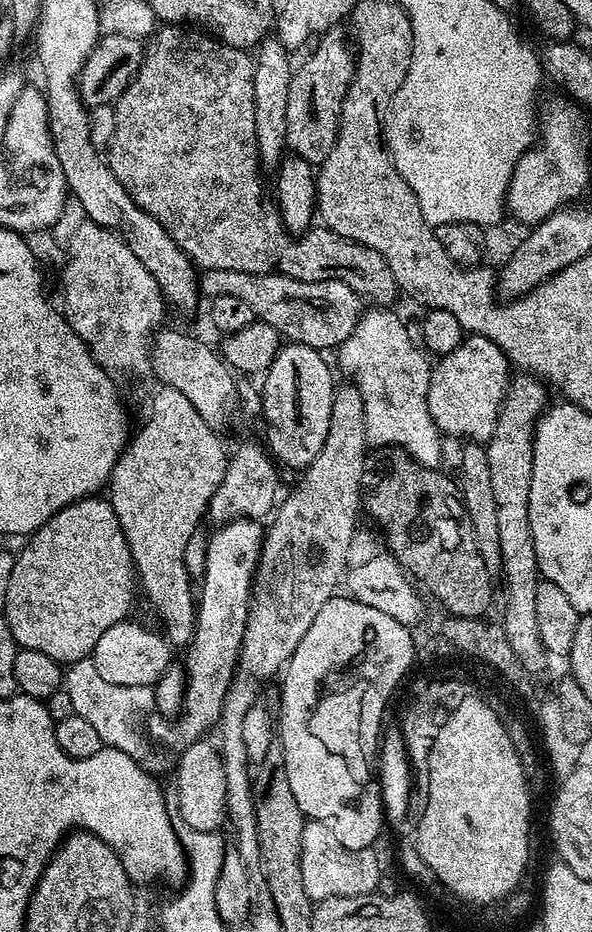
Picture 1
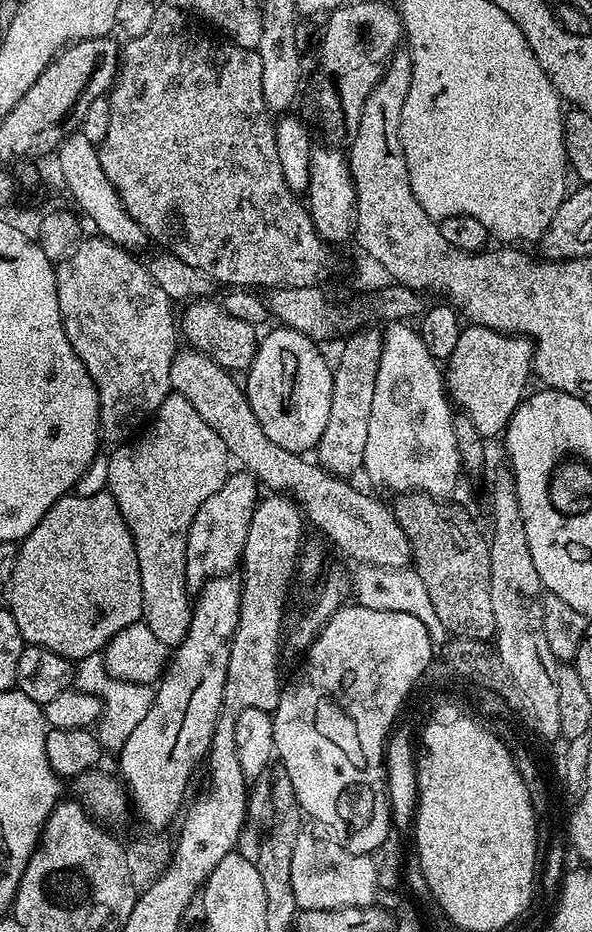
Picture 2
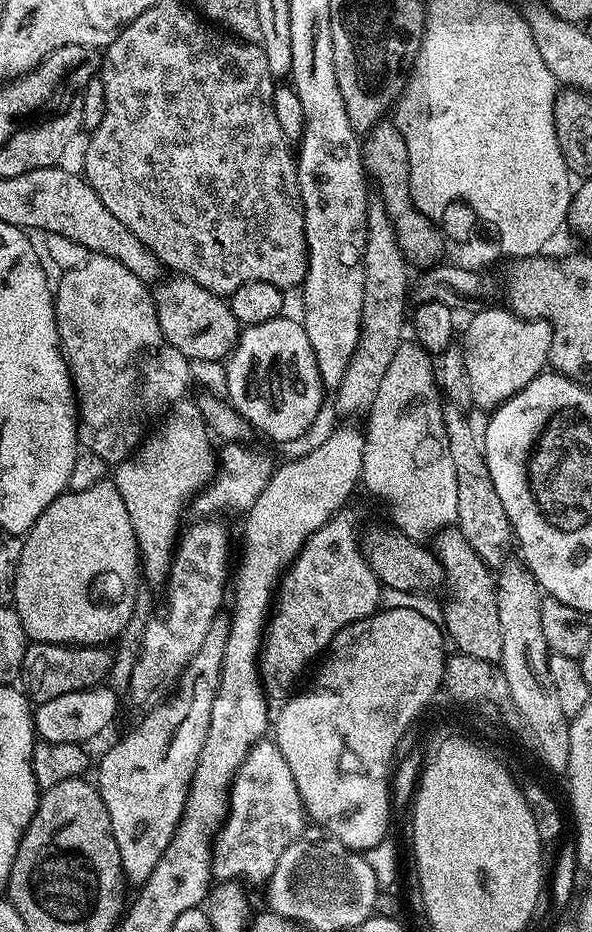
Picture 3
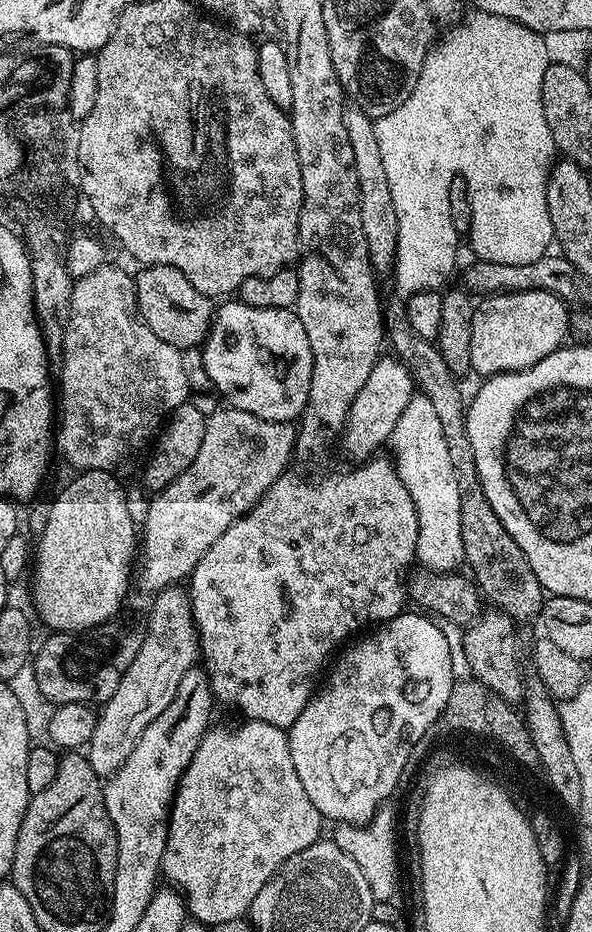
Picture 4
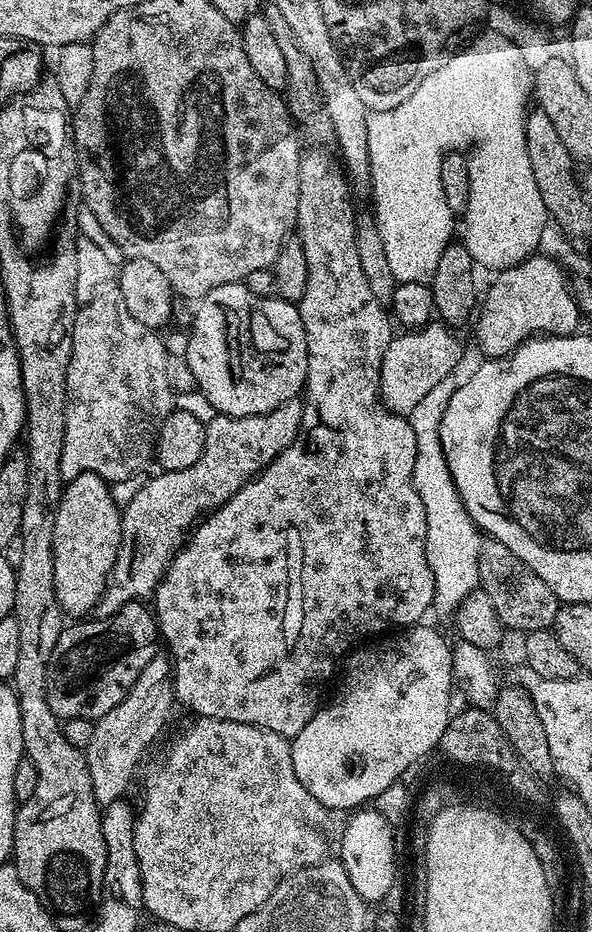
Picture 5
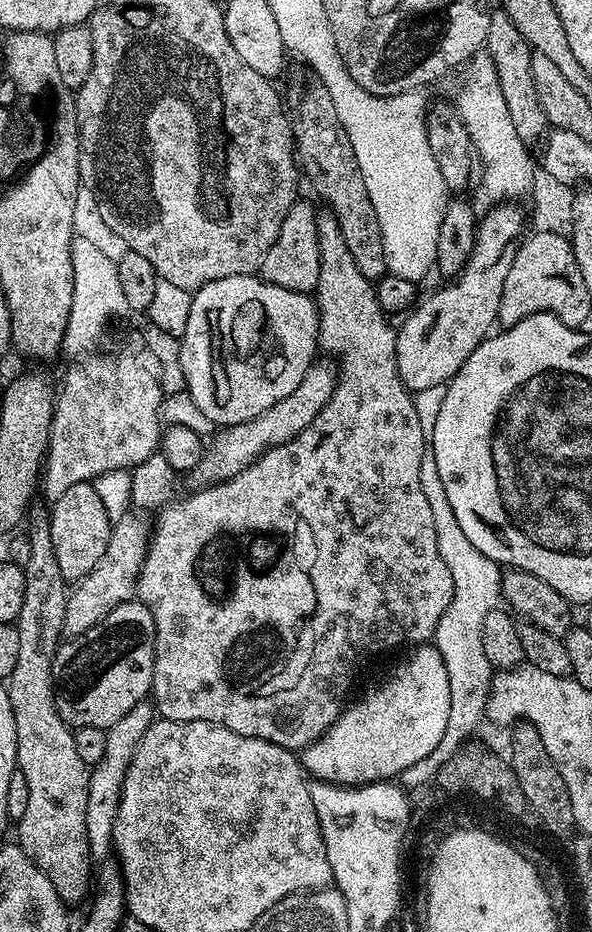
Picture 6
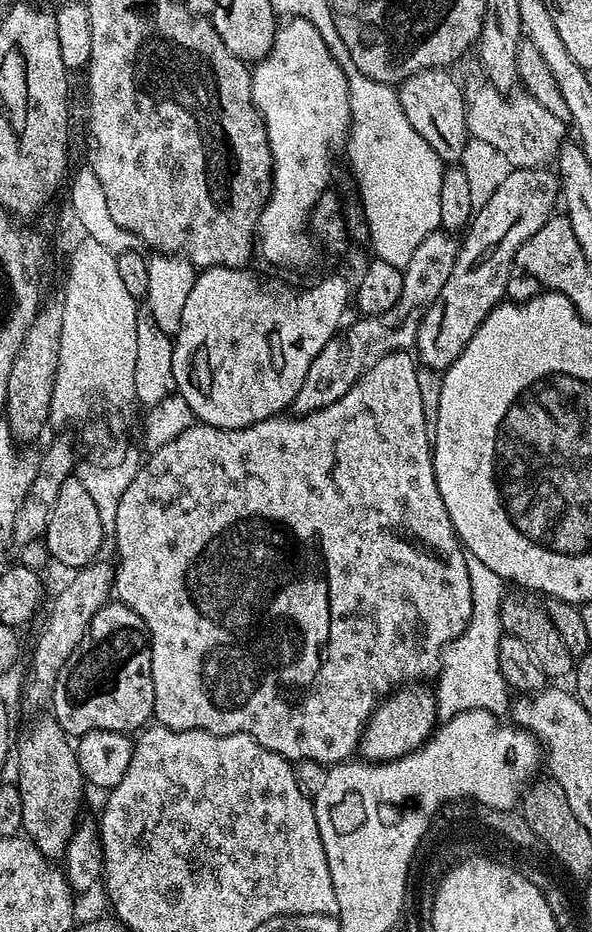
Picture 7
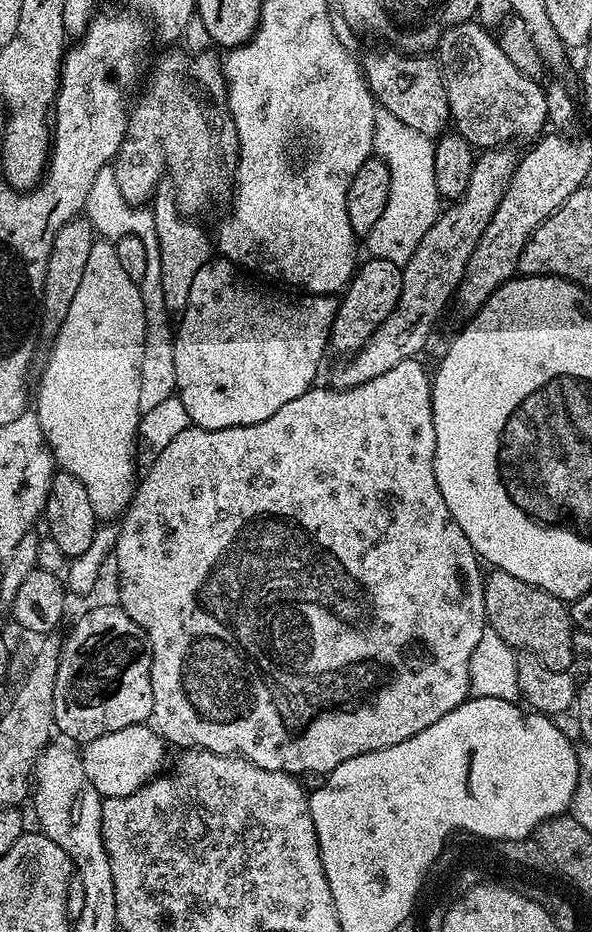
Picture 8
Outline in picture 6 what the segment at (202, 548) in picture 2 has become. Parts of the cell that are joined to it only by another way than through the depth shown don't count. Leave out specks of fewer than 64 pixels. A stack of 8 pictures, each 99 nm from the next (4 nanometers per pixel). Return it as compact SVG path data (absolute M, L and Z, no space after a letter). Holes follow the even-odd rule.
M141 702L126 714L114 726L104 733L106 750L102 750L102 758L91 765L86 794L86 838L90 846L93 861L102 862L109 857L114 834L114 818L118 818L118 806L122 798L122 786L126 778L126 770L134 758L134 750L138 750L138 742L142 742L142 734L146 734L154 719L154 708L151 703Z

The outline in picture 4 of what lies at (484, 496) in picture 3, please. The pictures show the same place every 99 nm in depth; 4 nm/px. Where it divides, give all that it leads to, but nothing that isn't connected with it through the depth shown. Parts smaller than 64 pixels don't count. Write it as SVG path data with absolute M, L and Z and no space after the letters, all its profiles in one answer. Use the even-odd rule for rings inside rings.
M403 295L392 296L389 300L387 297L382 311L387 347L392 347L393 349L389 349L396 359L407 365L415 387L430 398L439 420L442 421L446 450L450 450L450 463L454 465L454 478L458 478L458 494L462 498L462 546L467 567L472 567L471 579L476 581L476 587L480 589L483 599L491 607L500 609L512 621L535 621L544 607L546 593L534 570L530 570L530 562L526 562L522 546L518 546L518 542L510 538L506 526L502 526L498 514L494 514L494 506L486 502L486 494L474 466L474 450L471 449L466 430L466 396L460 393L460 388L456 385L459 384L457 377L453 376L450 366L446 366L446 361L436 349L435 343L422 338L422 334L417 334L414 326L410 326L410 318L406 318L406 300Z

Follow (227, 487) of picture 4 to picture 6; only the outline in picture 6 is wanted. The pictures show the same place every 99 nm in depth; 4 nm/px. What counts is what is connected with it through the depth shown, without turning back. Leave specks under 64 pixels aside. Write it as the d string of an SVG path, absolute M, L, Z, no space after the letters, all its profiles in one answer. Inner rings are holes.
M313 363L312 367L308 369L306 378L302 378L302 382L298 382L296 389L287 398L281 398L278 402L274 402L274 406L270 406L270 410L262 410L262 414L258 414L258 418L250 418L246 422L221 427L207 441L204 457L190 473L193 485L221 484L223 480L234 478L242 470L249 468L260 455L270 451L274 446L282 446L286 442L298 438L298 434L302 434L302 430L306 430L306 426L310 426L310 422L314 422L314 418L318 418L322 406L326 406L326 402L330 402L336 389L337 369L333 365L331 368L328 364L320 363ZM127 514L113 523L106 554L102 554L102 558L98 558L98 566L94 566L94 570L90 570L90 574L82 577L69 591L66 602L68 619L64 621L64 631L69 637L86 634L86 630L96 624L102 624L110 610L136 596L136 580L148 553L150 524L142 517L134 515Z

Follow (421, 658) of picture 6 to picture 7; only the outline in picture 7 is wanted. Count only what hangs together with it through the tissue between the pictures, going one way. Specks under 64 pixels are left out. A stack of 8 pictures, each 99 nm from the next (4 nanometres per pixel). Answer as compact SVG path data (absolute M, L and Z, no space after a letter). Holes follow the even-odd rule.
M416 682L411 686L398 688L376 705L364 727L359 751L364 752L363 759L368 762L396 760L421 748L431 737L437 724L436 693L427 683Z

